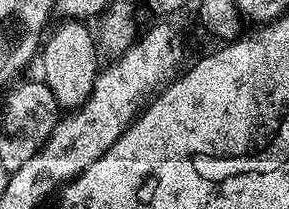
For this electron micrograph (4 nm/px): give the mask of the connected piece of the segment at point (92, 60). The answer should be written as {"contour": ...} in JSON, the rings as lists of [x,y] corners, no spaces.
{"contour":[[[65,20],[53,30],[53,35],[44,39],[39,50],[39,62],[41,58],[40,77],[51,88],[51,96],[55,96],[58,107],[62,111],[75,110],[87,100],[91,94],[91,88],[95,86],[95,80],[99,73],[97,66],[97,54],[99,47],[92,29],[88,30],[84,21]]]}

